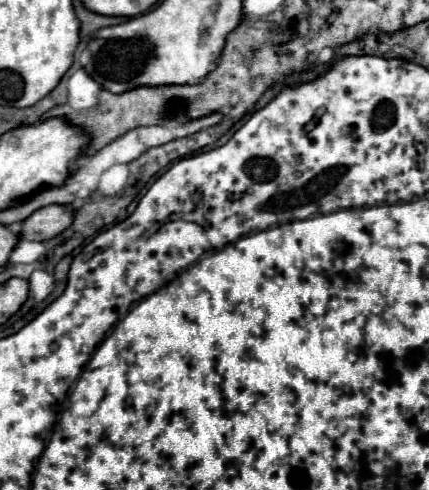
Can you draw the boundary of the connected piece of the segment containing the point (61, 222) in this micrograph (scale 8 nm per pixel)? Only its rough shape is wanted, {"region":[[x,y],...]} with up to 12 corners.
{"region":[[45,206],[23,220],[19,240],[43,242],[73,220],[67,206]]}

